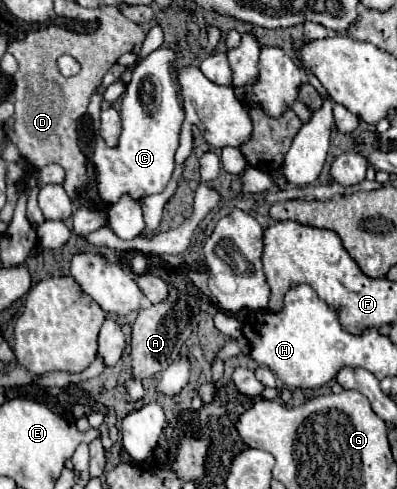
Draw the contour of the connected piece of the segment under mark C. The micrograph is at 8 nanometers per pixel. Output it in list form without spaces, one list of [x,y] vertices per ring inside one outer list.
[[[161,47],[135,67],[133,79],[121,97],[121,133],[115,147],[109,147],[103,141],[99,129],[95,131],[91,165],[95,169],[97,195],[105,203],[117,203],[125,193],[137,201],[163,193],[171,181],[175,169],[175,151],[179,147],[181,125],[185,119],[173,61],[175,51]]]

